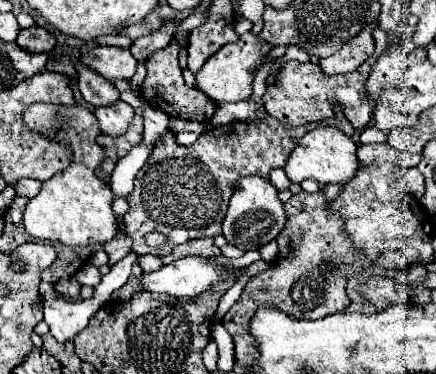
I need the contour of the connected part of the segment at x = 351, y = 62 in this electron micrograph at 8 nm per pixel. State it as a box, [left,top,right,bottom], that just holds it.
[319,21,377,76]

